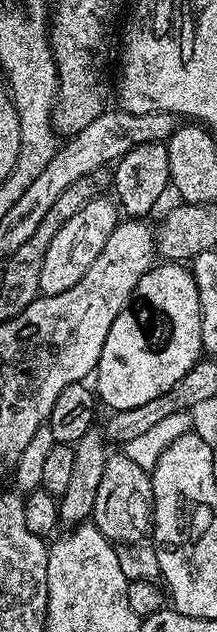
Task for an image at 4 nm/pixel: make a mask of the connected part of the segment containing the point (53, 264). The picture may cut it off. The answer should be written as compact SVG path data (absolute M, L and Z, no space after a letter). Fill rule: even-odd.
M97 197L82 205L82 209L78 209L78 213L74 213L58 233L54 233L54 241L50 241L50 249L46 249L46 261L42 261L41 295L57 295L66 293L66 289L74 289L74 285L86 277L86 269L94 265L98 253L102 253L118 222L117 204L111 198L103 198Z

